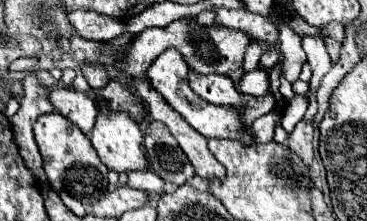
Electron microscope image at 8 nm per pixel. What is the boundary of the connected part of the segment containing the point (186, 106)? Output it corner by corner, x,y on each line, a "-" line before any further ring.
167,48
163,54
159,54
157,60
151,64
151,68
147,70
147,76
151,78
151,84
155,86
155,90
165,96
169,106
175,112
179,112
205,138
227,138
227,140
237,140
245,146
253,144
253,136
245,130
235,106
211,104
189,88
189,66
175,48

